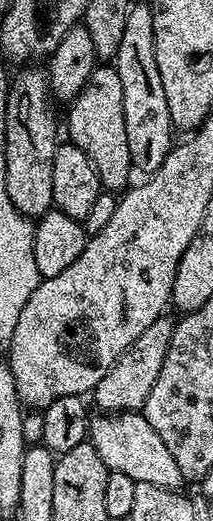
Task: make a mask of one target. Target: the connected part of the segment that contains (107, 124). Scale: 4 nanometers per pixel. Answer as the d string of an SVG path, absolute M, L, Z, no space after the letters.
M109 63L98 64L89 84L81 90L81 94L72 101L68 109L68 140L79 147L79 151L83 151L87 159L91 159L101 180L102 190L124 190L130 184L129 173L132 174L134 168L131 150L127 147L127 127L123 124L123 83L119 83L116 68Z

